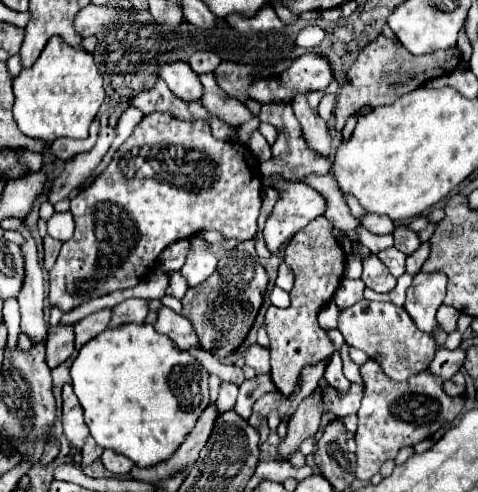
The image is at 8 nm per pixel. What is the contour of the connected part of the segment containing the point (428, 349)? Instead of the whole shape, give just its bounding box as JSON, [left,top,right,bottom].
[338,300,436,382]

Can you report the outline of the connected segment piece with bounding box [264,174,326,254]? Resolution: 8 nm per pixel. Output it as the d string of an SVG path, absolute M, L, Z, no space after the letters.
M272 174L272 176L264 176L264 182L272 182L278 190L278 200L276 200L276 206L272 210L272 214L268 216L266 220L266 226L264 226L264 240L266 240L266 246L268 250L274 254L284 242L288 242L300 228L304 228L310 220L314 220L316 216L322 216L324 210L326 210L326 202L324 198L312 190L310 186L302 184L302 182L288 182L284 178L280 178L278 174Z

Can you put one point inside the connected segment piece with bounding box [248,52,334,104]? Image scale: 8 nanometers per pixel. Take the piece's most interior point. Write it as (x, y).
(310, 72)

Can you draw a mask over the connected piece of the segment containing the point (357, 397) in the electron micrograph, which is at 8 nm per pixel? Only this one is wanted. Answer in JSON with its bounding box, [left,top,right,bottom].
[324,384,362,416]

